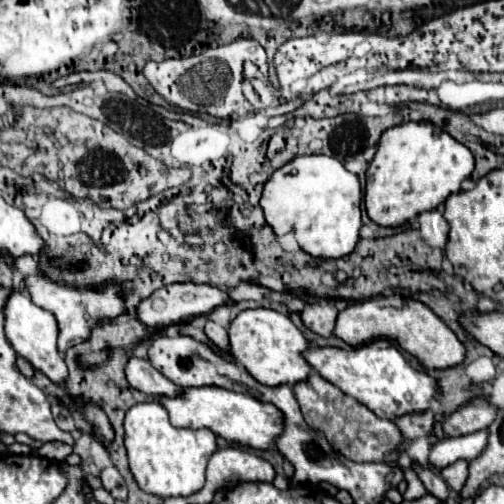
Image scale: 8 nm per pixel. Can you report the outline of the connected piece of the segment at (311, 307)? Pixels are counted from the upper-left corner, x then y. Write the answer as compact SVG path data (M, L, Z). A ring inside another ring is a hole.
M313 302L307 304L305 310L301 312L303 324L313 330L319 336L331 336L335 330L335 320L337 320L339 308L333 302Z

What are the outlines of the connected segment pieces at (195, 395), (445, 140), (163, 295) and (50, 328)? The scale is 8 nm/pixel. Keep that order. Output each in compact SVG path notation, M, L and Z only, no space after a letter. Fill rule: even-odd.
M191 386L183 388L179 396L159 396L159 404L169 412L171 424L177 428L209 428L213 434L225 438L229 444L243 444L267 450L281 434L281 412L273 404L263 404L247 394L231 392L219 386Z
M407 122L383 132L377 154L367 170L365 210L379 226L397 228L425 210L439 208L445 198L461 190L461 182L475 168L473 154L431 122Z
M193 282L169 284L165 288L159 288L149 298L145 298L137 304L137 320L147 328L163 328L163 326L187 320L191 316L199 316L199 314L209 316L211 312L215 312L217 308L221 308L227 302L229 302L229 294L225 288L219 288L219 286L193 284Z
M19 290L11 292L5 302L5 334L13 350L31 362L33 368L41 370L49 380L63 384L67 376L67 368L63 362L63 354L57 352L57 322L55 316L31 302L31 298Z

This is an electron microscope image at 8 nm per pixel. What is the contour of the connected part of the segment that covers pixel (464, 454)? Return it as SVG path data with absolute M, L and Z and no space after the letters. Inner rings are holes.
M487 430L457 438L445 438L431 448L429 462L437 468L447 468L457 460L473 460L473 456L477 456L477 452L485 448L485 440L487 440Z

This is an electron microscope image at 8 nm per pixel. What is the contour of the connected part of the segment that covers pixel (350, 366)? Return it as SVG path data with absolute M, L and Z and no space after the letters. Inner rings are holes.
M373 340L365 346L359 348L351 348L351 350L343 350L343 348L307 348L301 354L309 366L313 370L317 370L327 382L331 382L333 386L337 386L341 392L345 392L347 396L355 398L357 402L361 402L363 406L367 406L371 412L375 412L379 418L387 418L387 420L395 420L397 416L409 414L409 412L419 412L419 410L427 410L431 406L431 402L437 396L437 380L433 380L431 376L425 376L421 372L417 372L415 368L411 368L407 364L407 360L401 356L401 352L393 346L391 340Z

